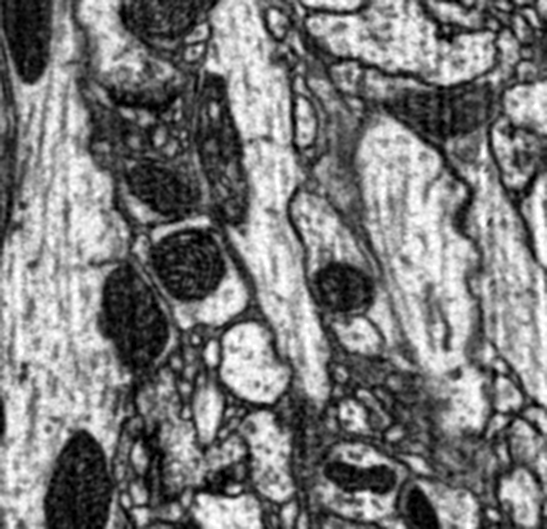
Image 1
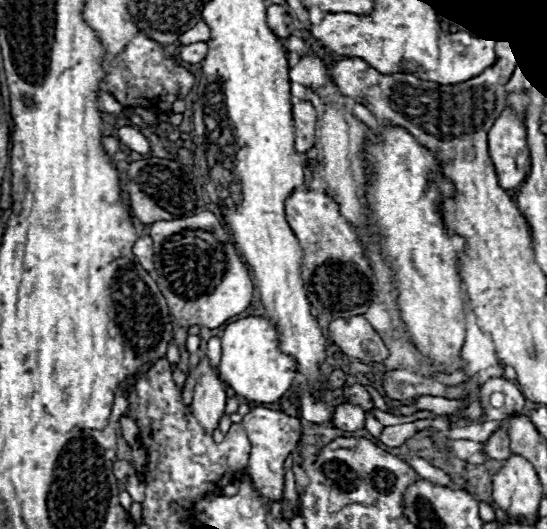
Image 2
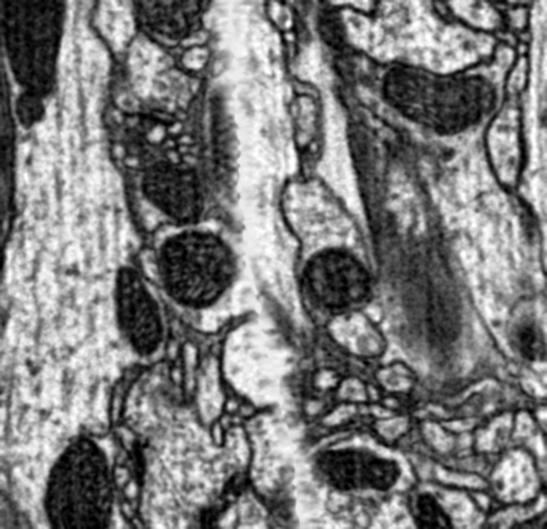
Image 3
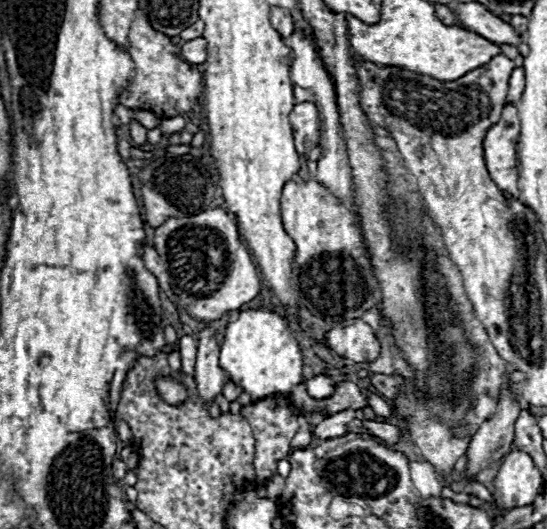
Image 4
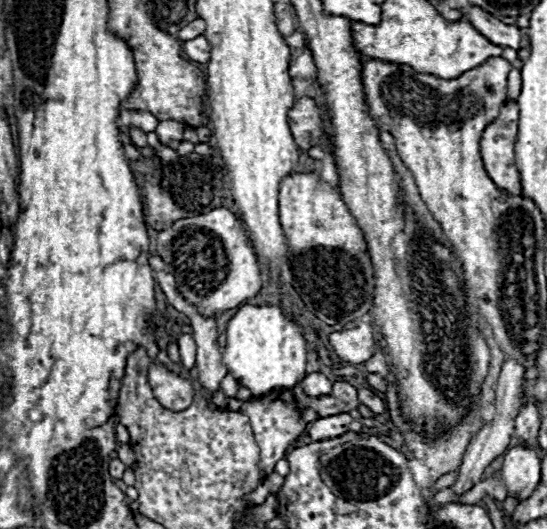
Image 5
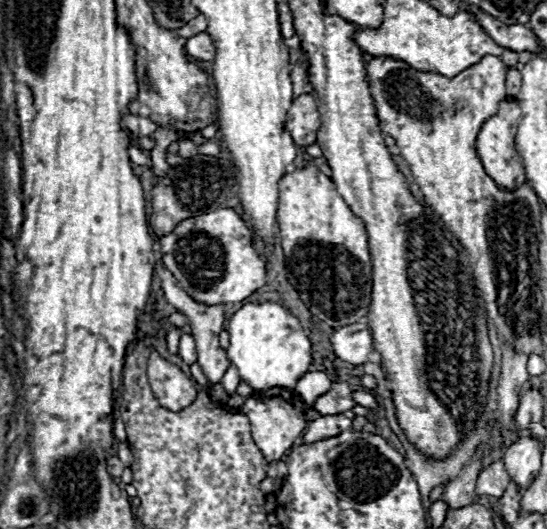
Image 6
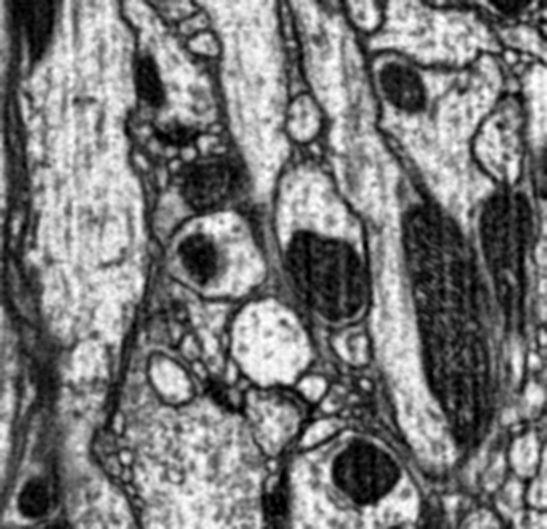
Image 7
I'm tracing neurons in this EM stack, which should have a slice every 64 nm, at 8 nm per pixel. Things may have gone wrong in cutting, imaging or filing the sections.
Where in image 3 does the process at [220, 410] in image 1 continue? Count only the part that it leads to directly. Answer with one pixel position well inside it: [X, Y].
[211, 402]

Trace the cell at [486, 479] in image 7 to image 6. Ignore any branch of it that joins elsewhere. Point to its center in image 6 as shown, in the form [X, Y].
[493, 481]

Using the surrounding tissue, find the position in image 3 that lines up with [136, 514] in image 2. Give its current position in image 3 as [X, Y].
[137, 521]

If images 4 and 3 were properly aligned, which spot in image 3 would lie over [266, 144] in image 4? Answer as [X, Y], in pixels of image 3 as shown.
[265, 137]

